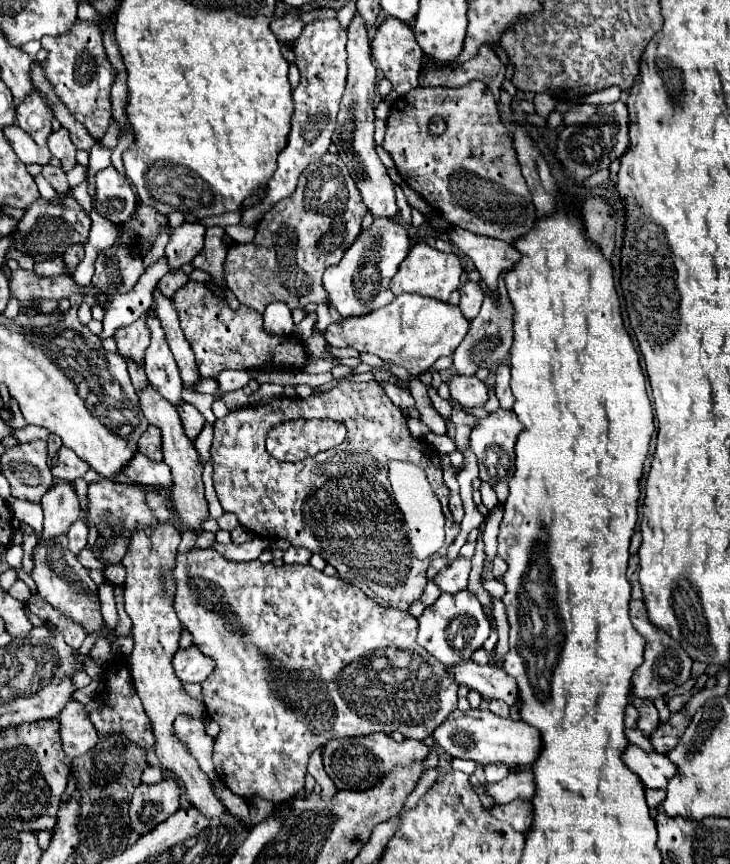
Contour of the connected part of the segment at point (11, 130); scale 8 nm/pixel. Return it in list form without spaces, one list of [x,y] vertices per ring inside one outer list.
[[[12,125],[12,127],[6,127],[2,129],[4,131],[4,137],[8,139],[10,147],[14,149],[14,153],[20,157],[22,163],[38,163],[38,165],[48,165],[52,155],[46,147],[40,147],[32,141],[32,137],[20,129],[18,125]]]

